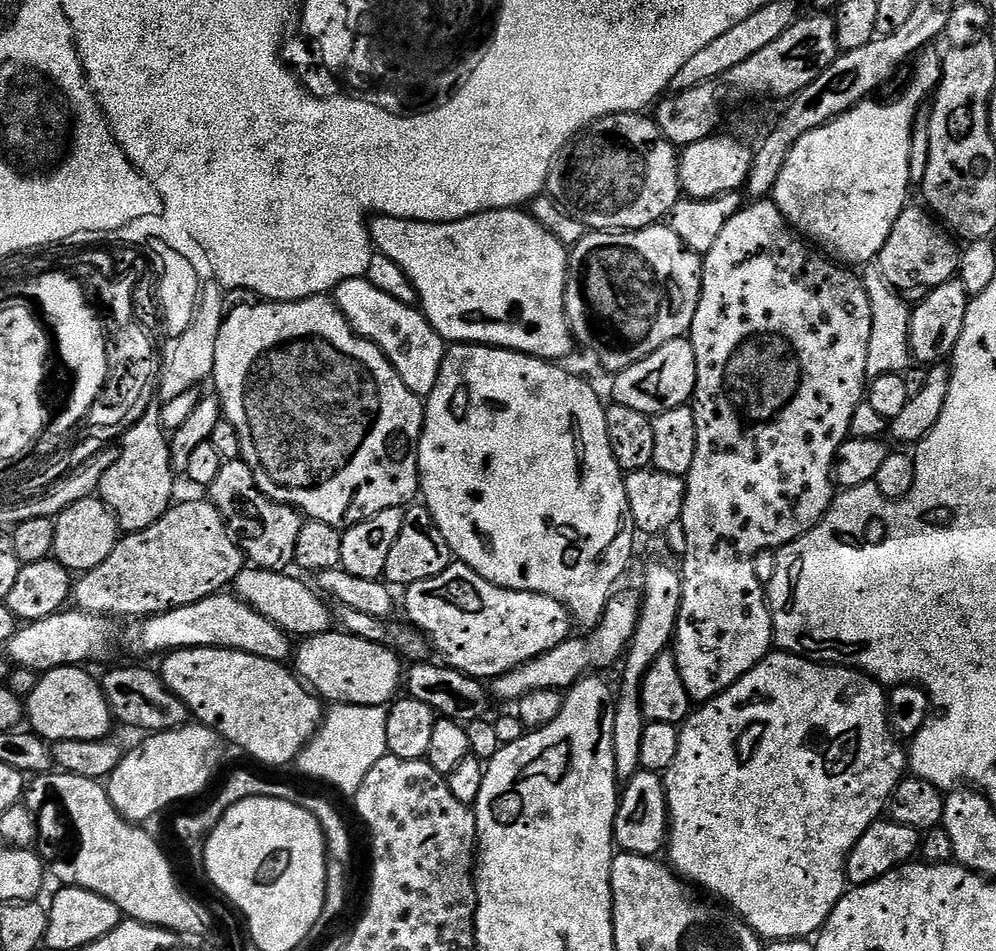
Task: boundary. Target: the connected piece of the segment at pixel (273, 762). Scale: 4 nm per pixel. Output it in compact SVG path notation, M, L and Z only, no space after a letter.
M177 648L163 657L164 665L158 675L175 696L183 702L199 723L213 728L221 741L237 744L260 764L280 768L297 759L301 748L312 739L322 719L321 697L313 694L308 685L287 663L258 658L238 650L225 648Z

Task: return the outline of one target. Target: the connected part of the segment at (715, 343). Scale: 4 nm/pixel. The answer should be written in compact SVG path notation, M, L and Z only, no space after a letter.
M760 198L748 203L734 214L734 218L730 218L730 222L726 222L726 226L722 226L714 246L703 253L702 290L690 329L696 359L696 394L690 407L698 426L698 450L694 450L694 466L690 466L686 477L686 502L679 522L679 527L684 528L684 585L682 606L678 610L676 623L674 655L688 696L694 702L707 702L722 694L731 684L742 679L758 661L764 659L773 647L772 612L768 609L765 585L760 584L755 577L755 556L760 551L779 550L785 544L802 538L828 513L834 499L832 465L836 462L836 451L844 440L849 439L850 418L854 418L854 410L858 410L865 399L866 385L870 380L866 370L866 354L870 350L872 315L863 279L857 273L856 276L852 273L855 271L825 258L819 251L809 247L784 219L775 199Z

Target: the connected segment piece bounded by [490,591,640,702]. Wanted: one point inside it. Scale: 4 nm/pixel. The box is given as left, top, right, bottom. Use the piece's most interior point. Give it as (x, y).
(569, 662)

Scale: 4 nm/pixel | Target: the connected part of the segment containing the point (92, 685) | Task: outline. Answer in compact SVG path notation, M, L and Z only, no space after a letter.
M83 667L55 668L43 673L26 698L26 720L31 731L46 741L103 740L114 725L114 717L104 697L101 681Z

